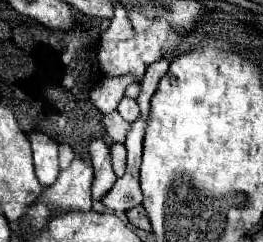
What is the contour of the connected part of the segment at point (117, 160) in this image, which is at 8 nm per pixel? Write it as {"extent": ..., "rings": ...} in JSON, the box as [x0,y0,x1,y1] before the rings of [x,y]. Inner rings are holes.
{"extent":[111,142,125,176],"rings":[[[115,142],[115,144],[111,144],[111,162],[113,162],[113,170],[115,170],[115,174],[117,176],[123,176],[123,172],[125,172],[125,146],[123,144],[119,144],[119,142]]]}

